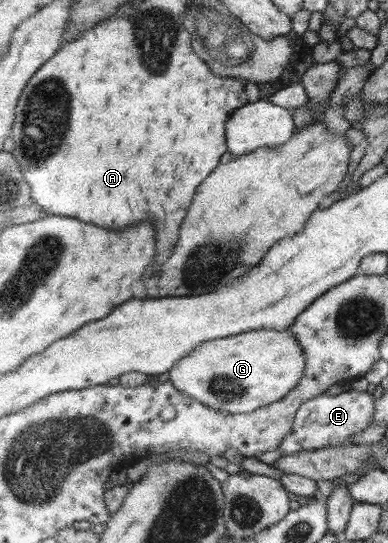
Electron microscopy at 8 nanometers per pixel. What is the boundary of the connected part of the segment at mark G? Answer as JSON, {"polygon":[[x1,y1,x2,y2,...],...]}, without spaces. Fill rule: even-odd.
{"polygon":[[291,329,284,332,276,330,254,330,232,337,222,337,206,341,182,358,169,373,175,386,198,399,200,402,222,411,234,414,253,413,254,411,278,402,292,394,304,378,308,360,304,356,304,346]]}

